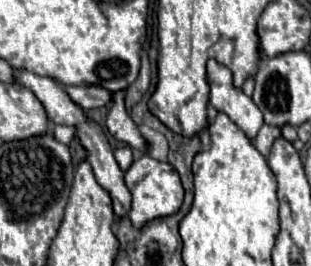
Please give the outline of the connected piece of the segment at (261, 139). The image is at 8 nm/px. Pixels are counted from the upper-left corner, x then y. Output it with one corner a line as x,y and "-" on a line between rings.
262,127
258,137
256,137
256,147
258,151
262,151
264,157
268,157
272,143
280,137
280,129
278,127

